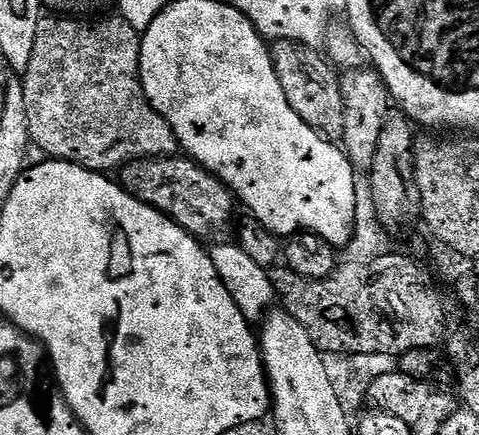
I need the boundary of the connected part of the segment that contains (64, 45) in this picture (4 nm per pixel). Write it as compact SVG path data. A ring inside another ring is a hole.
M47 17L40 18L39 24L37 25L37 33L33 37L33 49L31 50L31 56L29 57L29 61L27 62L25 70L22 72L23 77L21 77L21 84L24 89L24 101L25 101L25 113L28 114L28 133L30 135L30 142L34 144L36 147L39 146L41 150L44 151L44 156L53 158L53 159L63 159L67 163L76 163L77 165L81 165L85 169L89 169L90 171L98 171L100 173L111 173L116 169L122 168L124 163L132 163L135 159L154 159L156 157L162 156L164 154L163 151L167 147L167 139L169 143L169 128L167 122L162 119L161 116L156 113L156 111L152 111L150 109L144 109L142 111L139 108L139 103L141 104L141 88L139 86L139 40L140 36L137 34L136 28L130 27L128 23L126 23L121 17L114 17L115 19L107 19L104 23L99 23L94 27L91 23L82 23L82 18L79 17L51 17L55 19L47 19Z

